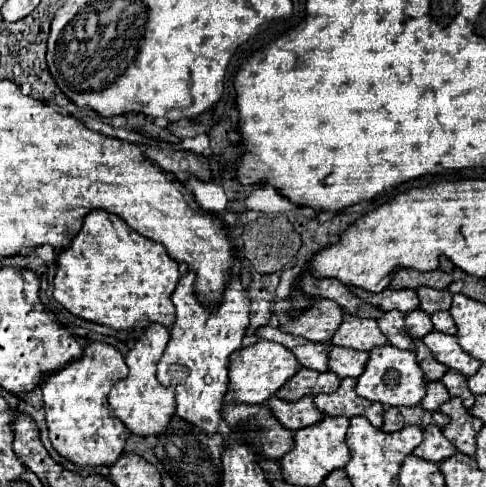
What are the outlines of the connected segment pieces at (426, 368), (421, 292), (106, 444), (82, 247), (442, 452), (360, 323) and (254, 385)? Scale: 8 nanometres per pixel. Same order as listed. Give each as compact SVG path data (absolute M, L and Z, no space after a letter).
M415 338L413 344L415 344L417 362L419 362L419 366L421 366L423 374L425 374L425 380L427 380L427 382L431 382L431 380L439 380L439 378L447 372L447 366L445 366L445 364L439 364L439 362L431 356L431 352L423 346L421 340Z
M421 286L421 288L417 288L417 296L421 302L419 308L427 314L451 308L451 292L447 292L447 290L435 290L435 288Z
M89 342L79 360L49 372L47 378L41 380L49 438L63 458L73 460L79 466L109 466L123 454L129 428L121 424L119 418L111 416L107 394L117 380L125 378L125 374L127 364L115 346Z
M93 210L83 218L81 230L71 238L67 248L61 248L57 254L57 274L53 298L63 304L71 314L85 318L89 322L105 324L113 330L129 328L147 328L153 322L171 326L175 322L175 306L171 294L179 280L179 264L171 260L163 244L157 244L141 234L133 232L119 216L105 210Z
M427 426L423 428L423 442L413 450L415 456L429 460L429 462L441 462L447 456L453 456L457 450L449 440L441 434L441 428Z
M345 314L343 324L335 332L335 336L331 338L331 344L369 352L373 346L387 344L387 338L379 330L379 326L373 318L359 318L359 316Z
M259 340L253 346L239 348L229 358L229 390L225 394L225 402L245 402L245 404L263 404L269 396L273 396L297 370L299 362L291 350L277 342Z

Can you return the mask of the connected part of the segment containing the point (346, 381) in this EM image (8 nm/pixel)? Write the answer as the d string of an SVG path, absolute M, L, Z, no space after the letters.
M343 378L339 388L333 394L317 394L313 396L315 406L329 416L355 416L363 414L373 426L381 426L383 422L383 406L379 402L363 400L355 394L355 378Z

